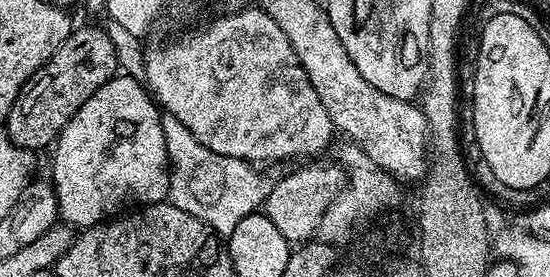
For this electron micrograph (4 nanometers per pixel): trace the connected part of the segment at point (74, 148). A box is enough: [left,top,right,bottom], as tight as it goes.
[49,74,171,229]

